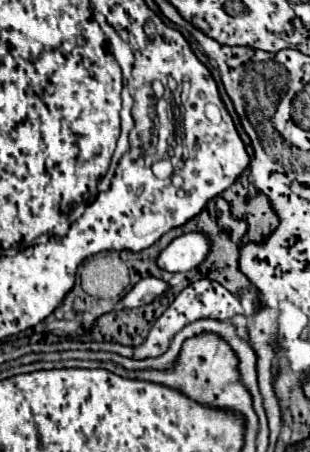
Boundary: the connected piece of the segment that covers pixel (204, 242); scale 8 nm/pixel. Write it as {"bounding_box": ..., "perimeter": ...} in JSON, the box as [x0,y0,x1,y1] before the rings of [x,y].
{"bounding_box":[156,233,210,273],"perimeter":[[[186,233],[176,237],[166,249],[162,249],[156,257],[156,265],[162,271],[170,273],[186,273],[198,267],[210,251],[210,241],[202,233]]]}

